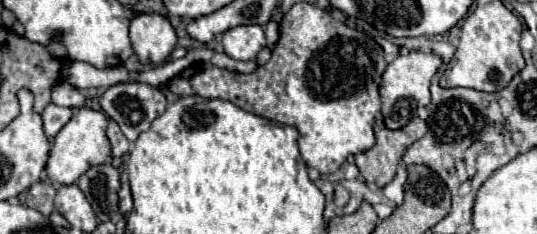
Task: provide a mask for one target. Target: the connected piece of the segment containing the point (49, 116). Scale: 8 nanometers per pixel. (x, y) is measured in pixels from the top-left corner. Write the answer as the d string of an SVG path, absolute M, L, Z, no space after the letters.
M49 103L41 113L45 135L49 139L53 139L61 131L61 127L71 119L71 115L73 115L73 111L69 107L59 107L55 103Z

